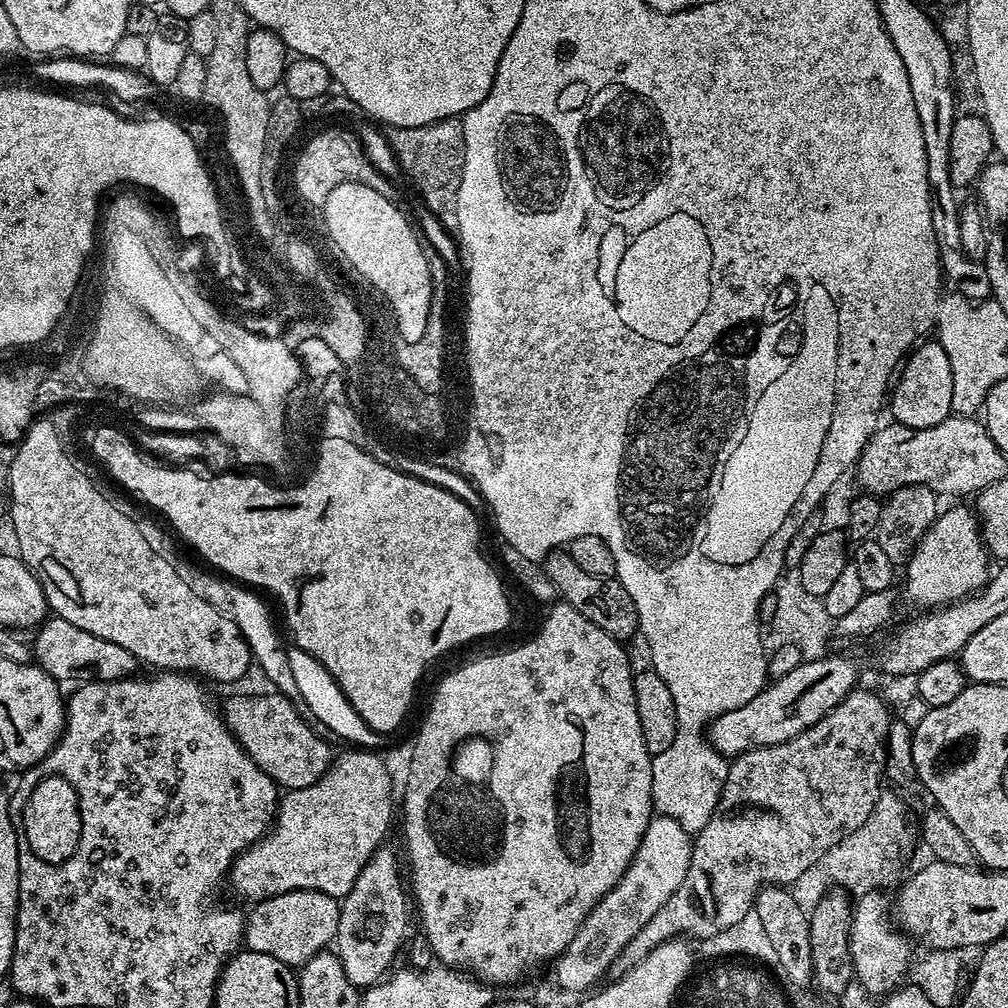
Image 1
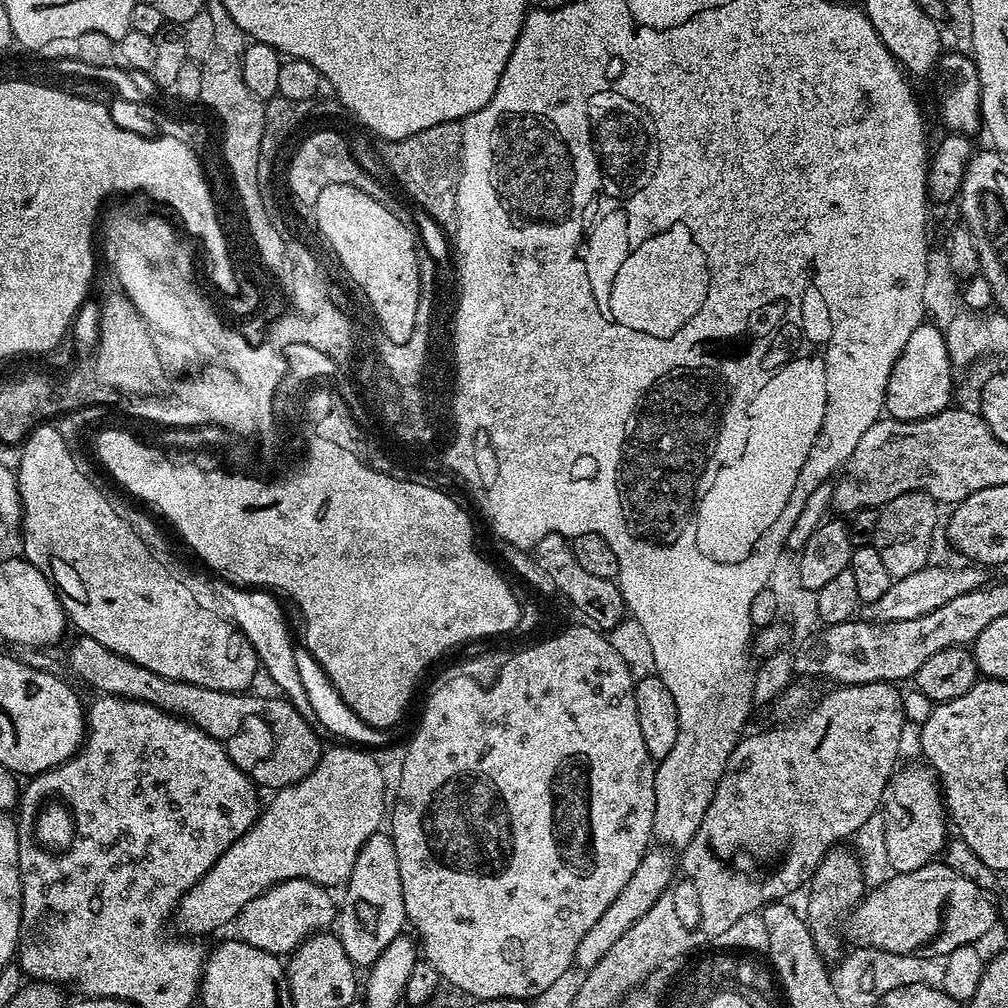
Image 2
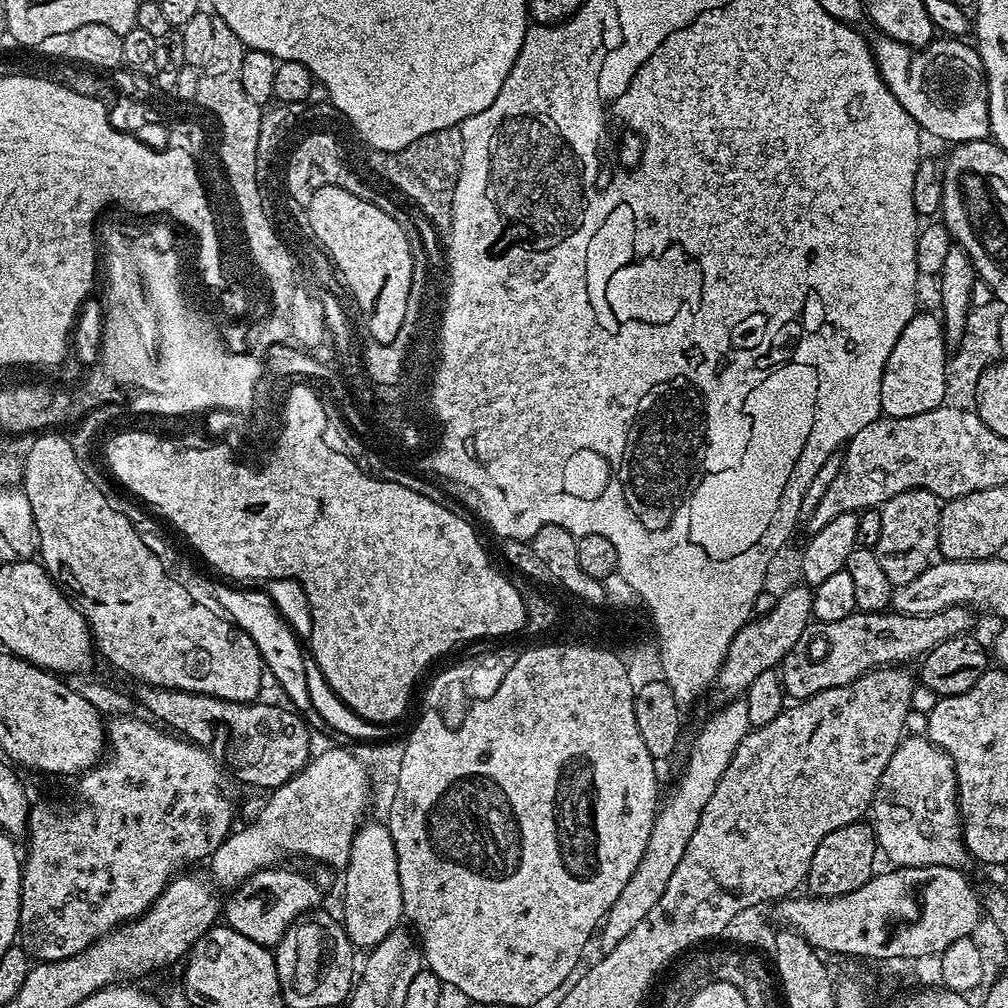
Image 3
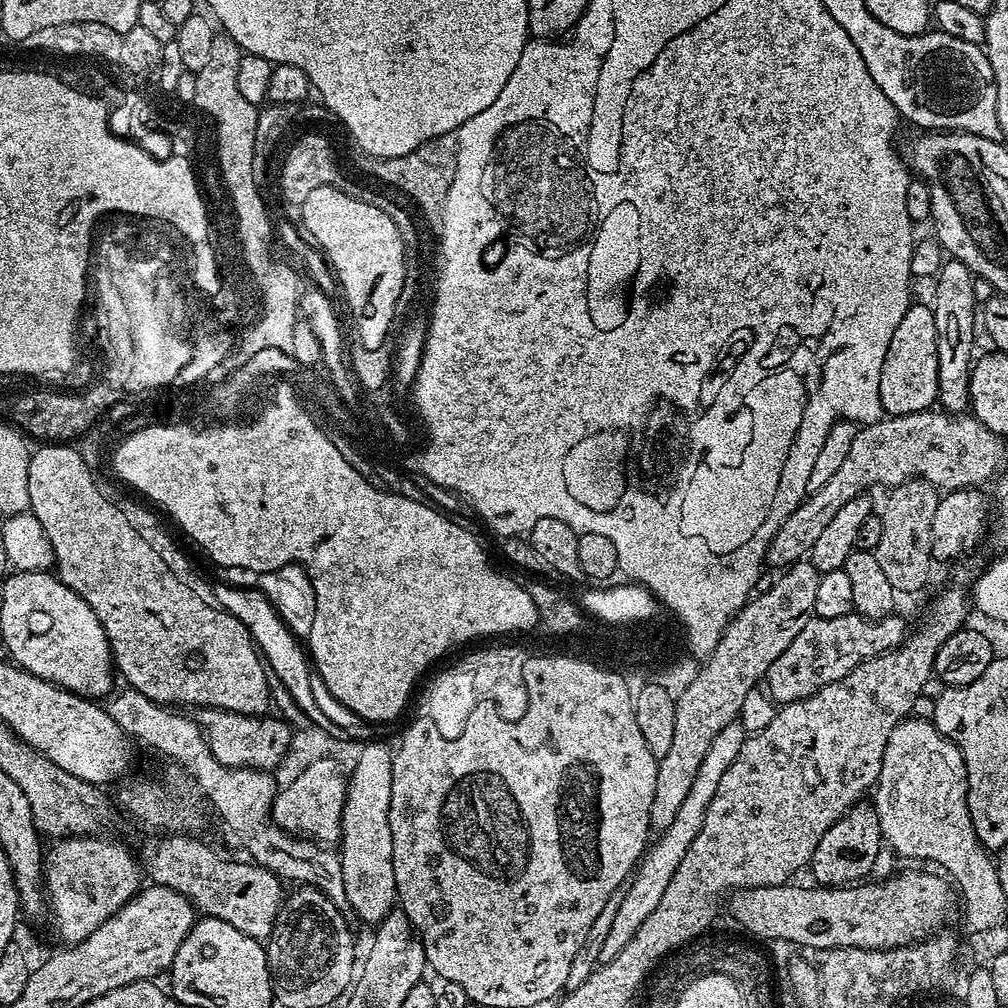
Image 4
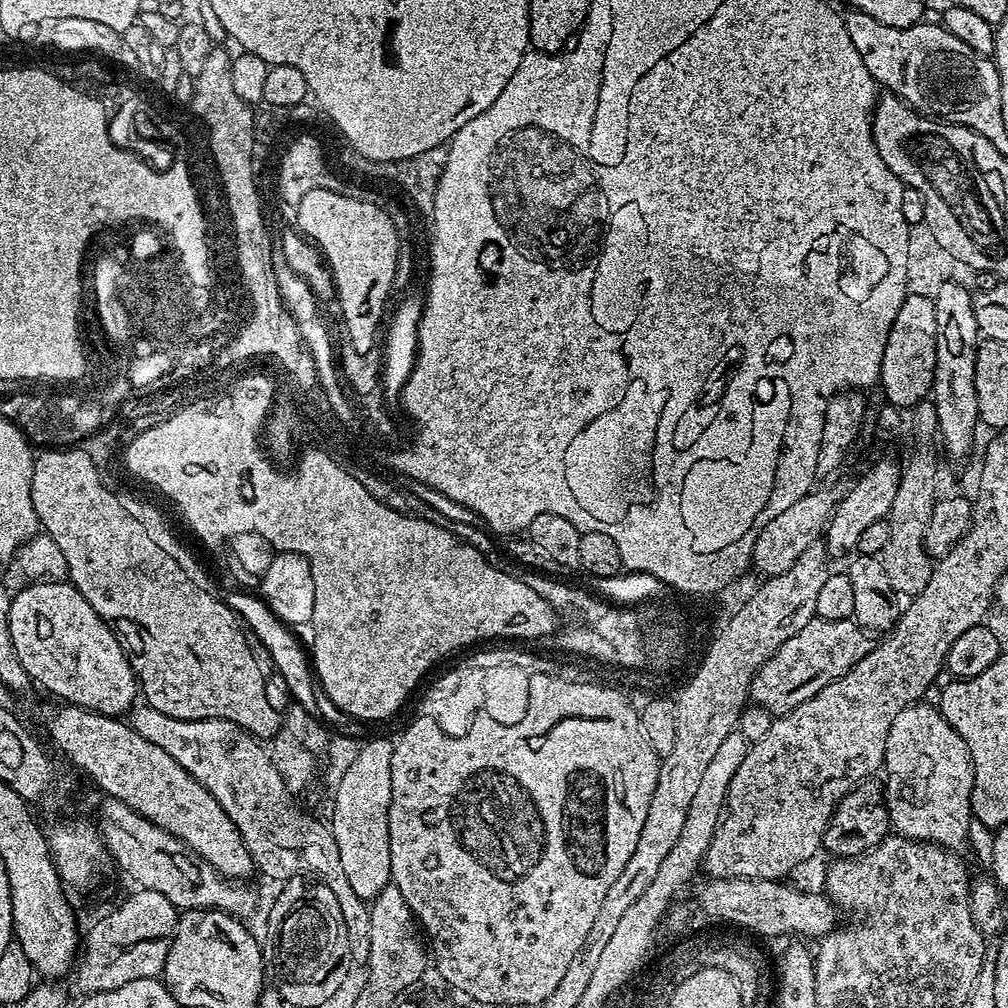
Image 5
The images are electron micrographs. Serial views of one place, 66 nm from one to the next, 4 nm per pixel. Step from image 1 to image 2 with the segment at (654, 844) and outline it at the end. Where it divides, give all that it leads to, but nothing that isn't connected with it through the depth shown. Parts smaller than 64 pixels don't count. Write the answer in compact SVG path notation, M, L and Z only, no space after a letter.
M660 846L653 847L644 853L638 870L634 870L634 878L630 878L630 882L626 882L626 886L622 886L622 894L618 894L618 898L614 898L614 902L610 902L606 914L602 914L602 918L598 918L598 922L594 922L594 926L590 926L586 938L582 938L582 942L578 942L575 962L577 969L593 968L602 958L602 954L606 954L606 950L610 950L610 946L614 946L614 942L618 942L618 938L622 938L622 934L626 934L626 930L630 930L630 926L634 926L634 922L638 922L638 918L642 918L646 914L646 910L650 910L650 906L654 906L654 902L658 902L658 898L668 889L669 884L673 883L674 860L671 860L667 854L669 855Z

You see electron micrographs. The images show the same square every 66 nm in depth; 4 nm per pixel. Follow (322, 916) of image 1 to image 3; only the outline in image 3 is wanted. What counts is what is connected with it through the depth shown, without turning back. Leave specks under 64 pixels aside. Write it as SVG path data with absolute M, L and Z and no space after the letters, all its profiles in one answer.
M273 866L255 872L229 895L232 897L226 900L222 908L227 927L238 930L238 934L246 934L250 942L274 946L284 937L291 924L317 907L315 904L320 900L321 886L311 875L303 876L284 867Z

